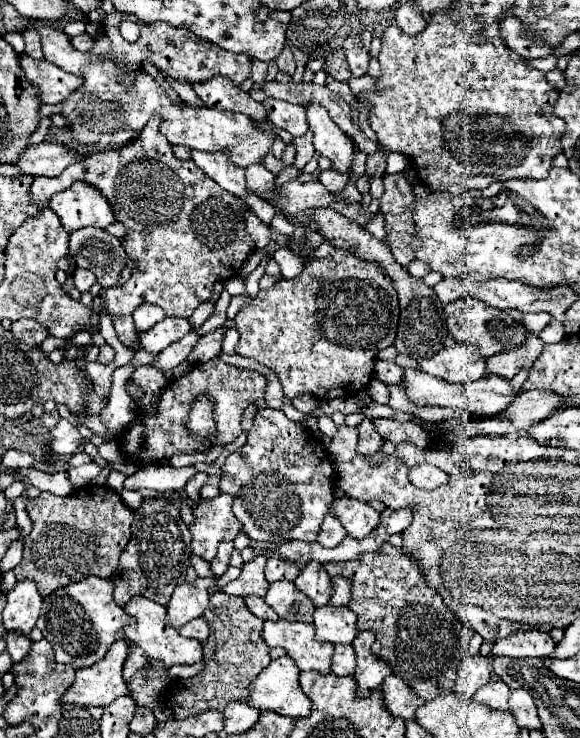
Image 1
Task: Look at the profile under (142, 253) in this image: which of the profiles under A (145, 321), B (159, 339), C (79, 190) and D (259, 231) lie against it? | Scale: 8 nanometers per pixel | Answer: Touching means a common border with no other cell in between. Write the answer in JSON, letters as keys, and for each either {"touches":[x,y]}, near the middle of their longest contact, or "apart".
{"A":{"touches":[150,303]},"B":{"touches":[178,315]},"C":{"touches":[93,187]},"D":{"touches":[247,230]}}

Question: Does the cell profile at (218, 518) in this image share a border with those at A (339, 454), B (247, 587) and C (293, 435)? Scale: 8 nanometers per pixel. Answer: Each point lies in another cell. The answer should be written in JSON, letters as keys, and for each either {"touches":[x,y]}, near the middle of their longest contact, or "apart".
{"A":"apart","B":"apart","C":{"touches":[233,510]}}

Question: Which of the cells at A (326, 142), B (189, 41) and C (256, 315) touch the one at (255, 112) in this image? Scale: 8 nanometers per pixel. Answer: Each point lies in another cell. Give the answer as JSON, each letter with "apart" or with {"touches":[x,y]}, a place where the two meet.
{"A":"apart","B":{"touches":[216,75]},"C":"apart"}

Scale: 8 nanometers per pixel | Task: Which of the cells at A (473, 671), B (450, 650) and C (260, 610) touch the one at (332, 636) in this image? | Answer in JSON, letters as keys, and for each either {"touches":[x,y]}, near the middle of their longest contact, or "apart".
{"A":"apart","B":{"touches":[356,617]},"C":"apart"}

